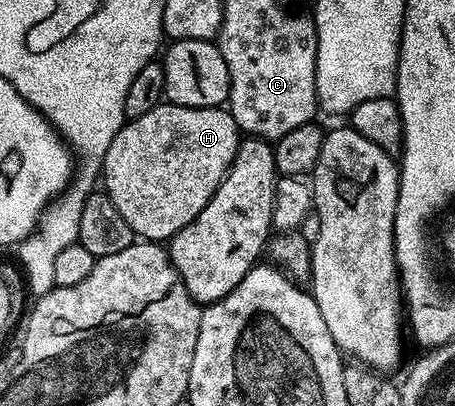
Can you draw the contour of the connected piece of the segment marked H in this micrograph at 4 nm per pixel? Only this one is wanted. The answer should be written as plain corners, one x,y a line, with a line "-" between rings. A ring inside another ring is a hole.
163,103
152,107
148,115
131,117
122,130
112,139
112,147
108,147
106,158
102,160
101,180
106,180
105,193
116,203
116,211
132,227
135,238
155,243
169,242
212,199
212,195
220,187
234,162
238,150
240,130
230,114
229,108
201,109
200,107
184,107

